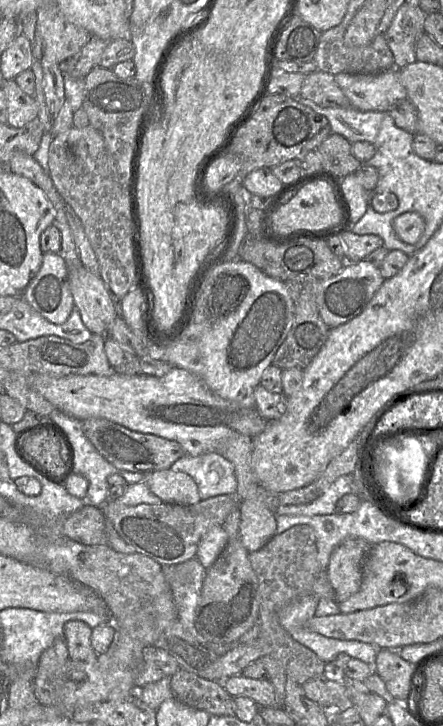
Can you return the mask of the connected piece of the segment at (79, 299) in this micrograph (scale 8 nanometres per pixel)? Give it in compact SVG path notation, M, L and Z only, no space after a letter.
M81 264L68 267L68 280L74 306L84 325L92 334L105 335L117 315L100 275L88 271Z

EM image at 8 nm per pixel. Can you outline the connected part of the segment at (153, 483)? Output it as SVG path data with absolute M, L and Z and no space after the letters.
M157 470L146 474L141 482L145 482L151 492L165 503L193 505L201 500L194 479L183 472Z

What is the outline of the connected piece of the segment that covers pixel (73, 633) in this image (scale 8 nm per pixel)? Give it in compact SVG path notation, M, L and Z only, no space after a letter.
M69 621L64 625L63 638L68 648L68 657L73 661L88 664L97 662L98 654L91 645L92 628L81 621Z

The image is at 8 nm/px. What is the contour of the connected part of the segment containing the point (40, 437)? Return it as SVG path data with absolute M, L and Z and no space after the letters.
M48 429L25 432L21 446L27 458L57 478L65 477L70 469L70 450L66 440Z

